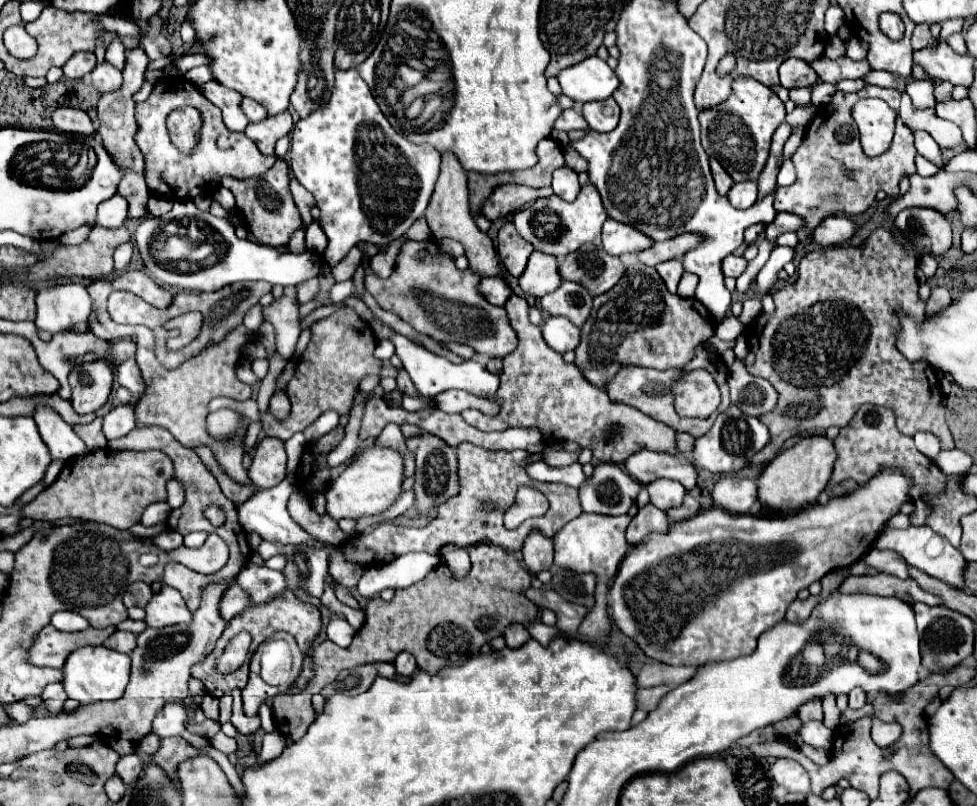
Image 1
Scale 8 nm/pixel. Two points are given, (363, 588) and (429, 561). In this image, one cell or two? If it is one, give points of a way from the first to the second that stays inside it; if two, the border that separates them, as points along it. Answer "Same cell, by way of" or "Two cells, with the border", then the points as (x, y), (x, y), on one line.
Same cell, by way of (396, 575)

